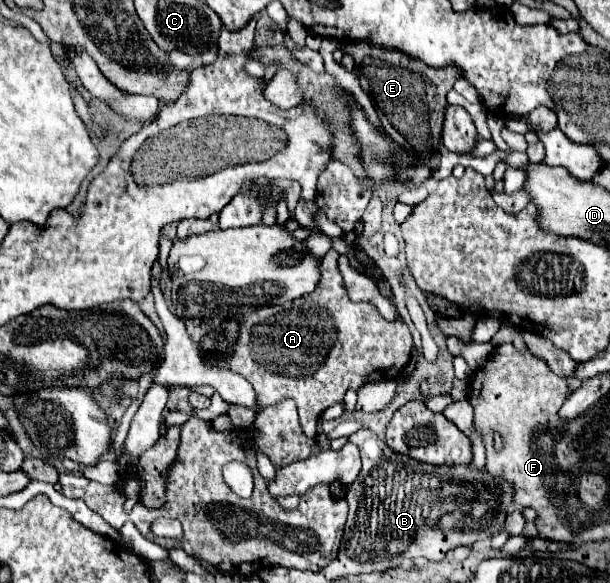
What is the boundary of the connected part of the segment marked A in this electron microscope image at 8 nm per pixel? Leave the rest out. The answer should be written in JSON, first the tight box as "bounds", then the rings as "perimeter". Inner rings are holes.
{"bounds":[227,250,413,438],"perimeter":[[[329,250],[321,258],[319,262],[321,280],[311,294],[305,294],[295,302],[287,302],[283,306],[265,306],[249,314],[239,326],[239,336],[233,354],[227,360],[229,370],[233,374],[243,376],[253,386],[259,412],[279,404],[285,398],[295,400],[299,410],[299,424],[307,438],[313,438],[317,434],[315,430],[317,416],[335,402],[341,402],[349,388],[357,390],[367,382],[399,378],[405,364],[409,362],[413,348],[411,332],[405,324],[385,322],[383,316],[377,312],[377,308],[373,308],[371,304],[349,300],[343,288],[341,274],[337,270],[337,258],[339,254],[335,250]]]}

